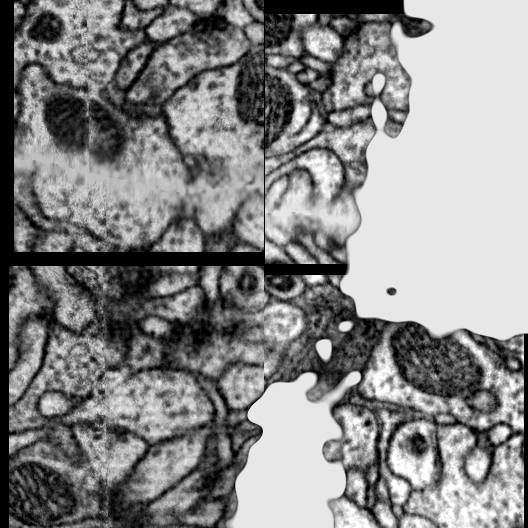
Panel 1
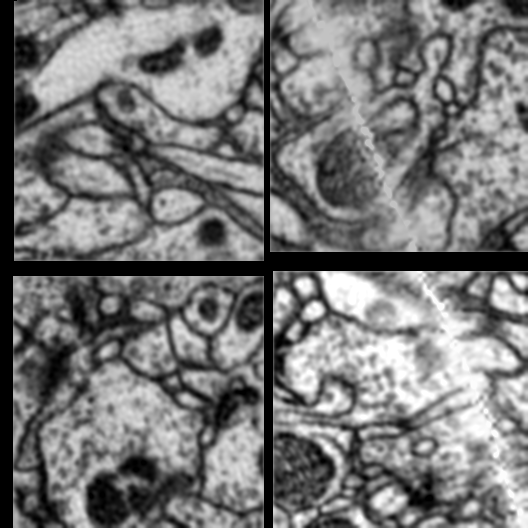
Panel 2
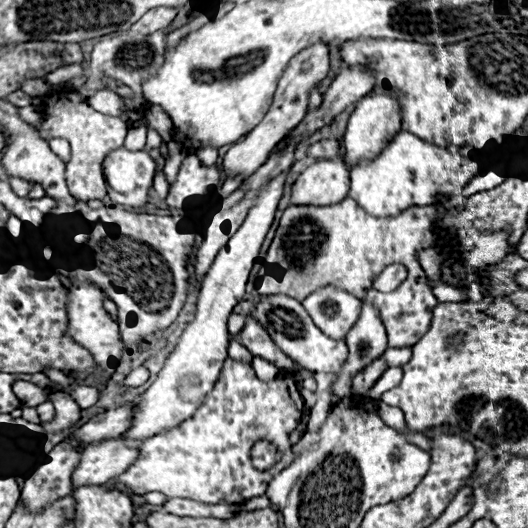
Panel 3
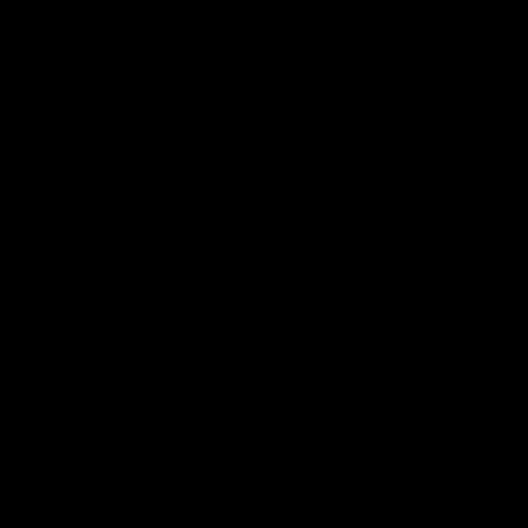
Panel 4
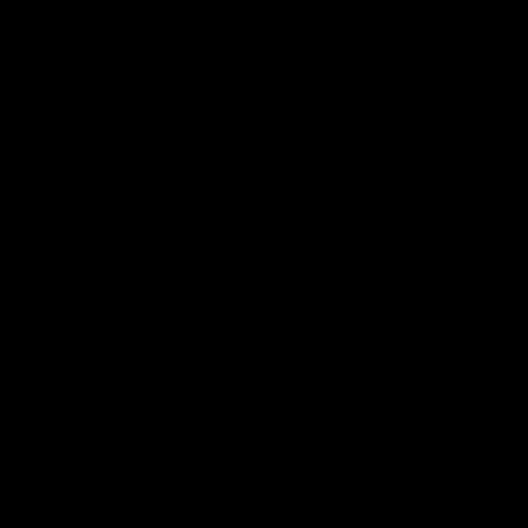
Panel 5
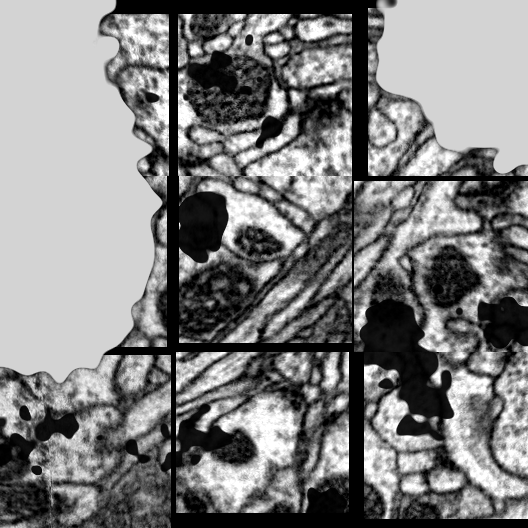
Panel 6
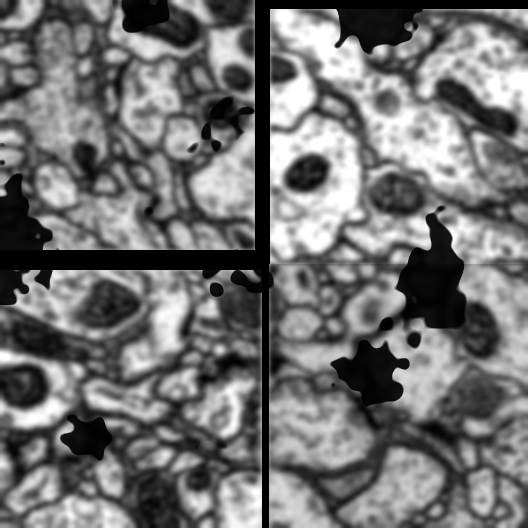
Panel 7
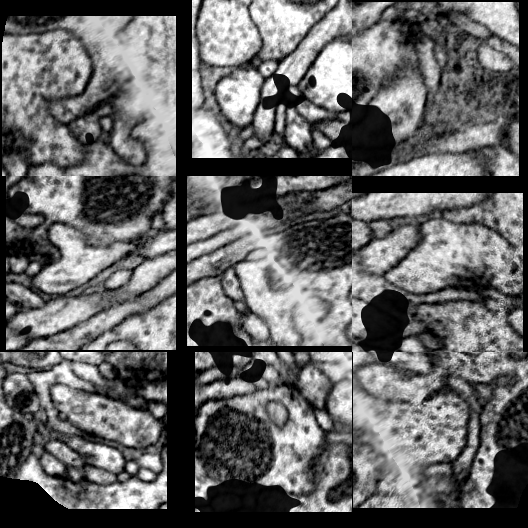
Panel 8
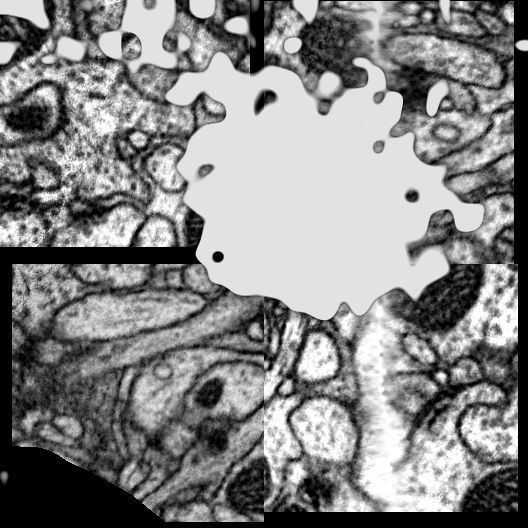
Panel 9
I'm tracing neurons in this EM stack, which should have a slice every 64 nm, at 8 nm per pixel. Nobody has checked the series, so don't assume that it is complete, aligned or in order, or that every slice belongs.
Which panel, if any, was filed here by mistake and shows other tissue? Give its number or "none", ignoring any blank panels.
7

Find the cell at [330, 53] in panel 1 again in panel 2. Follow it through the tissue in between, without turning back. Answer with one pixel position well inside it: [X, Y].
[387, 502]

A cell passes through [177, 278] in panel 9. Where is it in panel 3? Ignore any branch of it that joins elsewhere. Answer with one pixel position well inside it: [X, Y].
[325, 147]

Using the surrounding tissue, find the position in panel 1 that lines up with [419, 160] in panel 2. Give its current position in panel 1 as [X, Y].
[489, 350]

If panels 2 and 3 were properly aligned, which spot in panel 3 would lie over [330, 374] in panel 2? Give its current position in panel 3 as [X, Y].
[257, 426]

